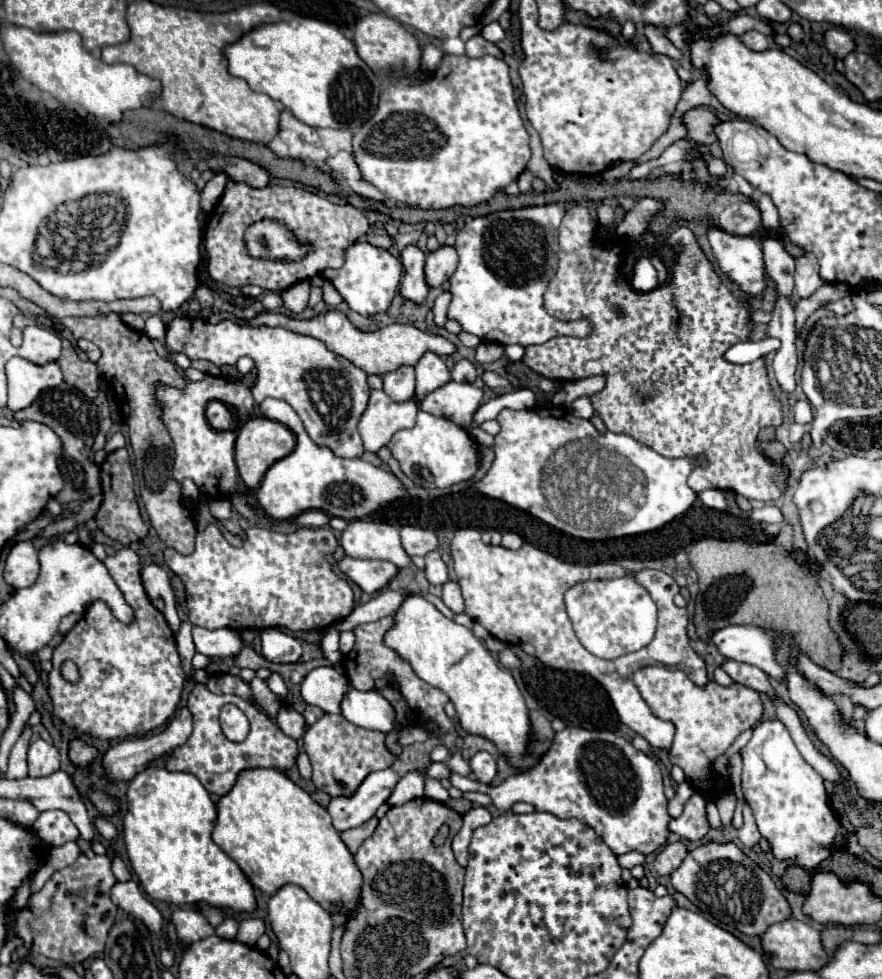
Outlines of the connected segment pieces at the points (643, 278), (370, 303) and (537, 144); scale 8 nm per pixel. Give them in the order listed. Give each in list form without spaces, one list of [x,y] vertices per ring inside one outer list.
[[[638,257],[632,267],[632,277],[630,277],[630,287],[636,291],[652,291],[658,287],[658,277],[656,269],[650,263],[648,257]]]
[[[356,241],[348,249],[344,249],[344,265],[340,269],[324,269],[322,275],[334,283],[342,299],[348,307],[362,317],[374,317],[378,313],[386,313],[394,293],[398,291],[398,283],[402,279],[402,263],[390,255],[386,249],[374,247],[364,241]]]
[[[534,134],[530,135],[530,139],[532,156],[527,165],[527,169],[532,171],[536,177],[542,179],[549,189],[555,189],[557,184],[553,178],[554,170],[546,161],[544,161],[540,137],[537,134]]]

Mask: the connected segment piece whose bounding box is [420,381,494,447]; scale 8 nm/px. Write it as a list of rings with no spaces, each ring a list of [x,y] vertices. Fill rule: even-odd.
[[[450,381],[442,389],[436,389],[430,397],[426,397],[426,401],[422,401],[420,409],[424,409],[426,413],[432,413],[436,417],[450,419],[460,429],[464,429],[470,437],[474,437],[474,441],[478,441],[478,445],[492,447],[494,437],[486,435],[482,429],[472,425],[472,417],[482,403],[482,395],[484,395],[484,391],[474,385]]]

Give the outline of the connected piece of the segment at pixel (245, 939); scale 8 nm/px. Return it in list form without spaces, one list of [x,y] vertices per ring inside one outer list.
[[[250,917],[250,919],[244,919],[244,921],[240,923],[236,939],[242,941],[242,943],[246,943],[246,945],[256,945],[256,941],[258,941],[258,937],[260,937],[262,933],[264,933],[264,923],[262,923],[260,919]]]

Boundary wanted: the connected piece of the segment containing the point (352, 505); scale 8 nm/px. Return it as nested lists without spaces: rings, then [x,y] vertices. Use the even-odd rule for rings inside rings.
[[[272,397],[264,399],[262,415],[284,423],[296,435],[294,451],[282,461],[276,461],[266,471],[262,485],[254,493],[256,503],[274,521],[296,519],[300,513],[310,509],[324,511],[330,517],[352,521],[354,517],[362,519],[374,513],[376,509],[380,509],[382,505],[388,505],[390,501],[396,501],[406,495],[400,479],[390,475],[388,471],[374,467],[364,459],[340,459],[340,457],[334,457],[330,449],[318,449],[318,445],[314,445],[310,437],[306,437],[306,431],[302,429],[302,421],[298,421],[298,415],[294,415],[294,409],[286,405],[286,401],[278,401]]]

